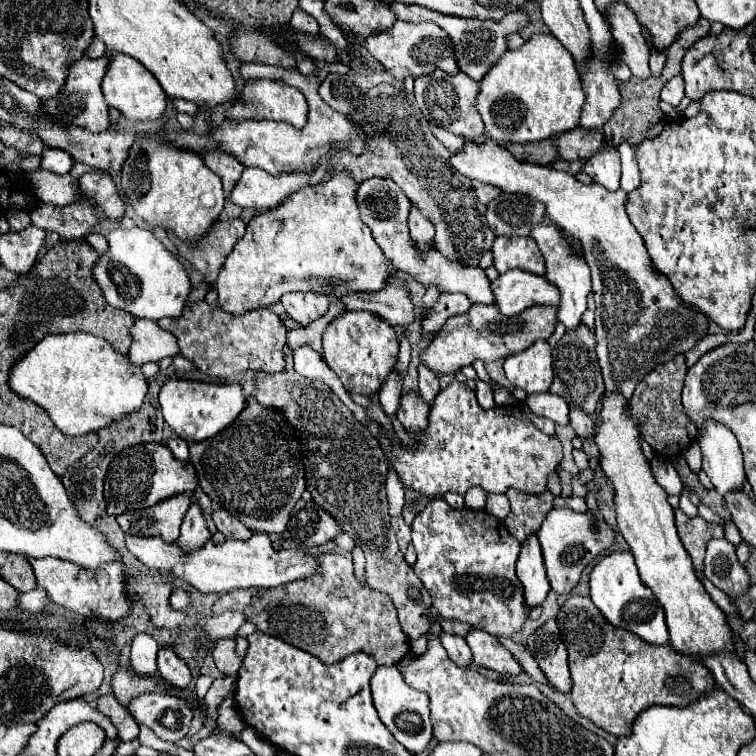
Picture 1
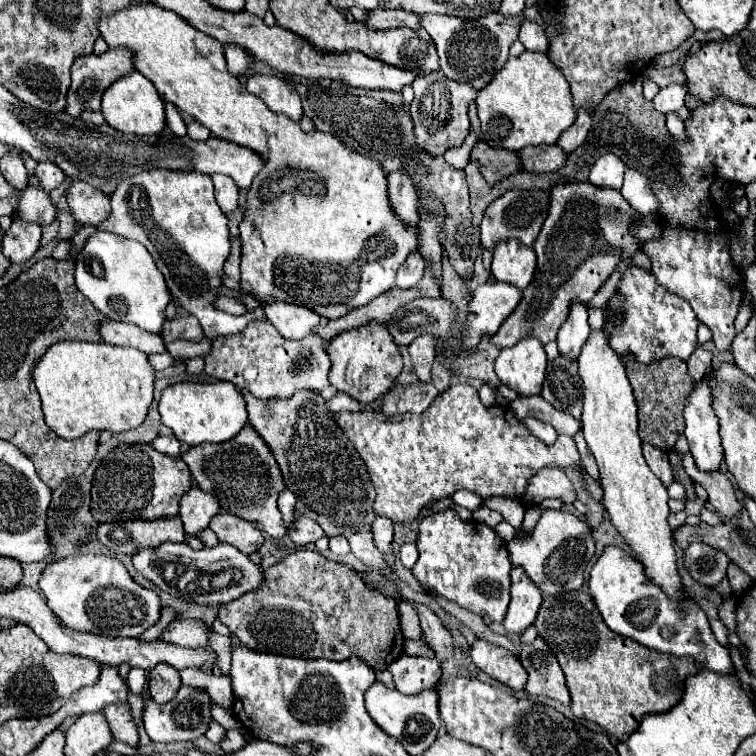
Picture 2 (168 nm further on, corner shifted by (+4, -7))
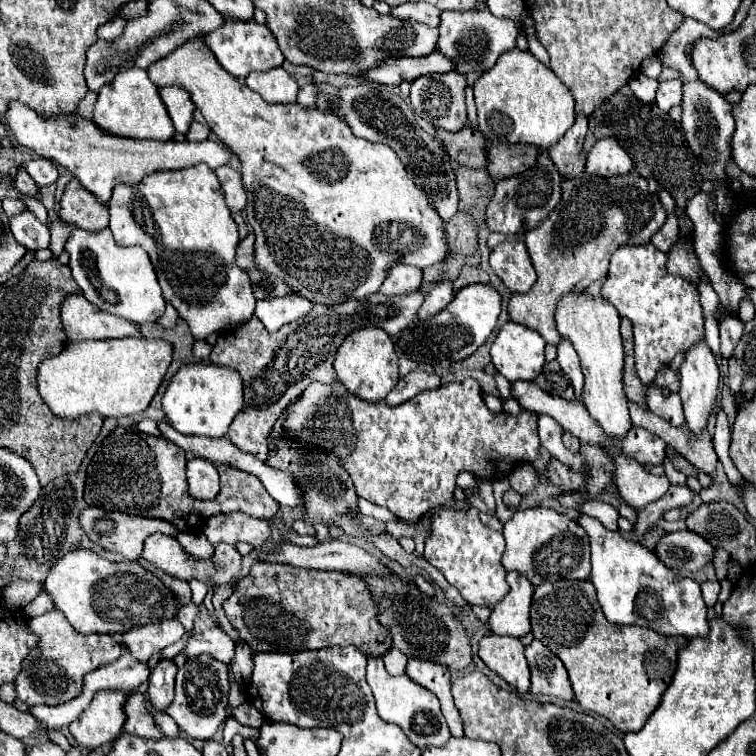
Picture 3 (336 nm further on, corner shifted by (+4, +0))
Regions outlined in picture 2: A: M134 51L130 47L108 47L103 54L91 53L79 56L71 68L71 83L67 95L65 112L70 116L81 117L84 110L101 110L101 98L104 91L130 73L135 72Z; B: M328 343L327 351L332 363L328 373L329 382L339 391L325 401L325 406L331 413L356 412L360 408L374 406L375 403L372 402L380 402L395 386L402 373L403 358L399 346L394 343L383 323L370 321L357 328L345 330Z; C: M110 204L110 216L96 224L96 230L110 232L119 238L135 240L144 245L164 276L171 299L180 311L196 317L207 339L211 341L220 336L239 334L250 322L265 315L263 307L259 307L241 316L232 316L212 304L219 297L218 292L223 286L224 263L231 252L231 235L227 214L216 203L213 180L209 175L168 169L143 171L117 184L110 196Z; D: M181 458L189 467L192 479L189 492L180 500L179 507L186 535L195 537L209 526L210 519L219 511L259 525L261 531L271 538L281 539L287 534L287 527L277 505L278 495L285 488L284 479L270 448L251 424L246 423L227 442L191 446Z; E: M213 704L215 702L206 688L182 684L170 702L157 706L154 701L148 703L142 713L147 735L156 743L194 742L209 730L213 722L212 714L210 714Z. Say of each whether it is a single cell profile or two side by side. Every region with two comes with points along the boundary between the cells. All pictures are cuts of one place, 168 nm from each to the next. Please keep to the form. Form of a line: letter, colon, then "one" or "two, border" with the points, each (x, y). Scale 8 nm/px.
A: one
B: two, border (339, 392), (344, 391), (347, 393), (361, 407)
C: one
D: two, border (192, 482), (204, 491), (210, 491), (217, 498), (221, 510)
E: one

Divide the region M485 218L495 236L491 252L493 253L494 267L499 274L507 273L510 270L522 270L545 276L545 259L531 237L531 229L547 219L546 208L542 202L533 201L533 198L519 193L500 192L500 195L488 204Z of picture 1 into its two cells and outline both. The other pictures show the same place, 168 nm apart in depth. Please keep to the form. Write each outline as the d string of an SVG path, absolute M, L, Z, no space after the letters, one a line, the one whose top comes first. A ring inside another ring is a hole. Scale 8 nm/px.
M503 193L490 201L485 218L493 236L527 237L531 229L546 221L546 208L519 193Z
M495 236L491 252L494 267L499 274L510 270L522 270L545 276L545 259L531 236Z

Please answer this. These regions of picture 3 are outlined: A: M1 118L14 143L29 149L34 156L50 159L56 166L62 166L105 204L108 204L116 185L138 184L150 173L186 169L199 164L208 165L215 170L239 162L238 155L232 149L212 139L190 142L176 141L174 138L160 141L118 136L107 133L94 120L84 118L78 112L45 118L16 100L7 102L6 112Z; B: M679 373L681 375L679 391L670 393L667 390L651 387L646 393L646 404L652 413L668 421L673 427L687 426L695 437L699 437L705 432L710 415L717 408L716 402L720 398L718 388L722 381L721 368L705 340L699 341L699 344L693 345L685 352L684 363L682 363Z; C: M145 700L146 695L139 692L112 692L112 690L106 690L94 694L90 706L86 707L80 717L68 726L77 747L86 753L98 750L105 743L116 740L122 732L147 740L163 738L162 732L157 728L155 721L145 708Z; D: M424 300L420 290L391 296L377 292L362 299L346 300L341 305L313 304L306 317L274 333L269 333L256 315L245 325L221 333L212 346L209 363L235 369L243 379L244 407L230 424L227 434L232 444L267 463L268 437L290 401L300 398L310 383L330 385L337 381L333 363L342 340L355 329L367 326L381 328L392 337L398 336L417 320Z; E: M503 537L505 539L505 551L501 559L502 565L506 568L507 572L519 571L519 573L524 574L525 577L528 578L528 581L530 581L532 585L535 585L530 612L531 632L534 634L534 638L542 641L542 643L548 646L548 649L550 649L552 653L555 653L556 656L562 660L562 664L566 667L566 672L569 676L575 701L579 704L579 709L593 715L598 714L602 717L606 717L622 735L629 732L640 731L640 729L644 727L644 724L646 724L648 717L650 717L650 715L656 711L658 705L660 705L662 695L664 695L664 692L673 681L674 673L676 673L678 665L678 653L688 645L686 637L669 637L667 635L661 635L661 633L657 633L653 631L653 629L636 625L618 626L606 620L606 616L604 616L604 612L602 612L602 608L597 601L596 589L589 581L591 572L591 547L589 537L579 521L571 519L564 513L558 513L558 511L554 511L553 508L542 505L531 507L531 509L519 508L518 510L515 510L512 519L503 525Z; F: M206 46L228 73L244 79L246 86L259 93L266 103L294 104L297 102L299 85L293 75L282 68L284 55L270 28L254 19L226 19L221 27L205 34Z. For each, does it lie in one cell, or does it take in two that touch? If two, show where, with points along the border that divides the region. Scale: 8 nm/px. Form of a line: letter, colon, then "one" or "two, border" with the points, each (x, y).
A: one
B: two, border (678, 391), (682, 408), (685, 425)
C: two, border (131, 692), (122, 706), (125, 717), (122, 726), (123, 731)
D: one
E: two, border (588, 580), (558, 579), (535, 586)
F: two, border (280, 67), (273, 66), (268, 70), (254, 70), (243, 78)

